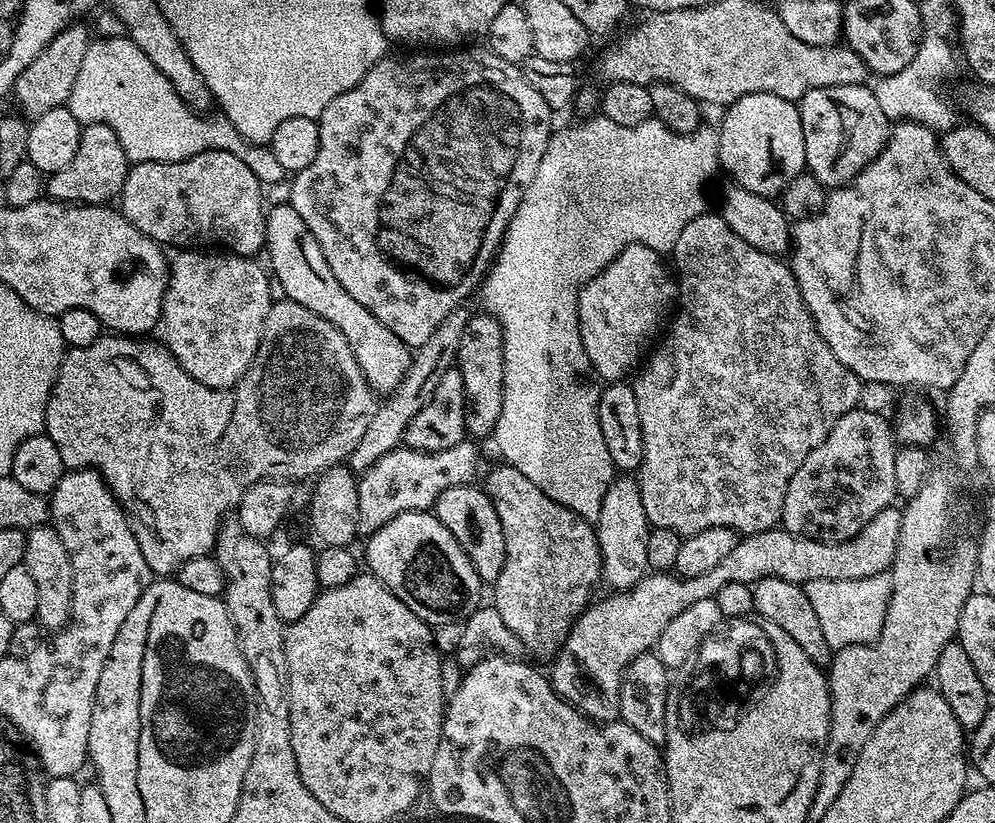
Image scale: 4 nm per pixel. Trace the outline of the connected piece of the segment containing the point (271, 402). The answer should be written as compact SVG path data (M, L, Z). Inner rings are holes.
M280 298L275 301L270 314L264 323L262 338L258 350L254 354L254 362L246 370L239 382L233 388L211 388L202 386L175 360L172 353L168 351L163 343L140 344L139 339L129 338L123 334L104 334L98 342L94 342L85 348L73 348L64 357L60 369L56 375L56 381L52 387L52 393L46 406L46 418L44 419L44 432L58 446L58 454L62 454L62 462L65 469L74 468L95 468L100 477L108 484L108 489L115 494L116 501L124 507L128 514L134 534L138 538L138 546L142 546L142 558L146 558L146 566L155 573L160 564L164 568L176 570L172 564L179 568L184 563L190 562L190 558L209 555L215 549L216 536L220 533L221 524L225 523L228 511L235 509L240 503L242 494L251 484L257 484L260 480L283 480L285 482L297 482L308 476L308 452L312 455L313 473L319 474L325 468L332 468L333 465L347 461L352 451L358 446L362 434L366 434L366 426L370 426L370 418L374 418L378 407L377 393L366 382L346 338L326 318L318 318L314 310L306 310L306 306L298 306L298 302L287 298ZM226 432L226 442L220 444L220 436ZM140 476L148 476L148 488L144 488L144 480Z

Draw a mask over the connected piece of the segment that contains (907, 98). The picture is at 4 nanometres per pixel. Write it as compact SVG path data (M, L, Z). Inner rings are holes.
M925 34L920 39L918 54L914 54L914 62L910 62L906 70L898 70L898 74L879 77L875 81L877 84L871 85L874 98L878 98L878 106L882 109L882 114L886 114L889 122L902 120L918 122L922 126L931 128L937 134L949 132L950 129L956 127L957 109L954 104L954 109L952 109L951 102L940 93L940 83L955 70L956 60L958 64L953 41L951 44L944 36ZM952 48L954 53L952 53Z

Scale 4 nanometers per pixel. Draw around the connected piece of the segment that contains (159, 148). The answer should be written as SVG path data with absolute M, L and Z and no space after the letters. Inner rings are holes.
M124 34L114 38L96 38L89 43L86 58L82 58L78 78L74 78L74 90L66 106L81 125L108 124L114 134L118 134L118 142L122 142L122 150L132 164L178 162L206 150L226 150L242 158L242 162L246 162L246 166L254 170L261 185L276 184L286 176L278 158L274 158L271 147L244 140L242 134L238 134L236 127L224 115L208 116L212 114L201 114L189 106L178 95L166 74L162 74L162 70L158 70L158 66L154 66L154 62L150 62L150 58L146 58L146 54L142 54L142 50L138 50L138 46L134 46L134 42Z

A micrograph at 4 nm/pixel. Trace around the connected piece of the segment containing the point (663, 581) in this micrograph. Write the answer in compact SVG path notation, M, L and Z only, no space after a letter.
M893 506L882 510L860 532L855 532L846 540L811 540L805 536L795 536L784 531L783 527L772 527L762 533L745 535L737 539L734 550L718 562L718 566L706 570L706 574L682 576L672 572L652 572L645 574L632 588L613 591L612 596L605 600L597 599L589 603L588 607L576 617L575 624L568 631L564 645L551 661L550 683L567 704L572 704L579 712L584 713L590 720L597 722L612 722L620 715L620 687L624 681L624 671L634 658L643 652L655 649L662 630L673 618L678 618L686 606L694 602L711 600L716 597L718 590L730 582L742 582L753 585L762 578L782 578L798 585L814 582L818 578L834 578L838 582L846 582L850 578L870 578L874 574L888 572L894 562L894 554L900 537L900 518L902 512Z

